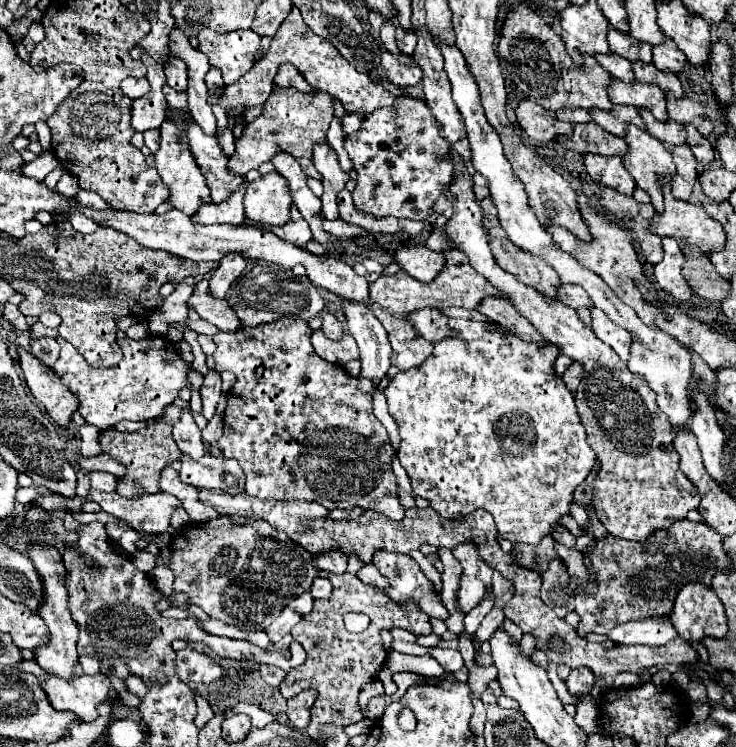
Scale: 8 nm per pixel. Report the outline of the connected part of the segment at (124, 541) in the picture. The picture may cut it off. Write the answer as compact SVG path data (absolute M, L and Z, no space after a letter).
M127 530L127 532L119 538L119 544L121 544L121 548L123 548L125 552L135 554L135 542L137 542L137 540L141 540L141 534L139 534L137 530Z

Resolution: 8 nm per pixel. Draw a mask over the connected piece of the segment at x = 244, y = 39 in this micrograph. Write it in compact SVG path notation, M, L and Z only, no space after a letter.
M211 30L199 32L199 50L209 56L211 66L221 68L223 82L233 84L247 74L255 64L259 50L259 34L253 30L235 30L217 34Z

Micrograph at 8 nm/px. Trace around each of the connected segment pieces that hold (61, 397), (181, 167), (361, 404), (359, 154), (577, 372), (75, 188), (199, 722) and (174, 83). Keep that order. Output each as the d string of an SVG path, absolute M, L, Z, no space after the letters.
M19 348L19 364L25 374L25 382L31 390L31 394L45 406L49 416L59 426L71 424L71 414L77 410L77 398L71 394L71 390L59 380L55 372L51 372L49 366L45 366L41 360L37 360L31 352Z
M171 108L171 118L165 118L161 124L161 144L159 150L155 152L155 168L159 172L159 176L163 178L163 182L171 188L171 196L167 202L173 204L173 208L185 212L185 214L193 214L195 208L199 208L205 202L211 202L209 198L209 188L207 188L207 180L199 168L199 164L195 162L193 152L189 150L187 142L181 142L181 136L187 130L187 118L189 110L173 110Z
M279 318L275 322L267 322L267 324L259 324L255 328L241 328L235 332L217 332L213 336L217 350L213 354L215 358L215 368L217 370L231 370L237 378L237 382L233 384L233 388L227 392L227 408L223 412L223 424L225 424L225 432L223 436L211 444L211 456L217 458L235 458L239 462L239 466L245 472L245 490L251 496L257 498L275 498L275 500L315 500L319 504L323 504L327 510L333 508L363 508L363 510L375 510L391 520L403 520L405 518L405 508L399 504L399 496L397 496L397 476L393 474L391 462L395 458L395 448L389 442L389 436L385 432L385 426L375 418L373 414L373 404L371 404L371 396L363 394L357 384L359 380L351 374L345 372L343 366L339 364L331 364L327 360L323 360L311 346L311 334L313 330L309 328L309 324L305 320L295 320L295 318Z
M409 96L399 100L397 108L377 108L371 112L361 128L347 136L345 150L359 172L353 202L359 210L373 216L425 220L453 174L453 166L441 158L447 154L449 142L441 136L439 124L435 124L423 100Z
M573 362L573 364L567 368L567 372L563 374L563 380L565 380L567 388L569 388L573 394L577 392L577 386L579 386L581 378L583 378L583 366L577 364L577 362Z
M65 174L65 176L59 180L59 184L55 186L55 190L61 192L61 194L65 194L65 196L75 196L75 194L79 192L79 184L77 184L75 176Z
M199 694L195 696L195 700L197 700L197 718L195 718L195 726L201 728L203 724L207 724L207 720L211 720L213 708L211 708L211 702L209 702L207 698L199 696Z
M167 56L165 60L165 76L167 76L167 84L175 90L185 90L187 86L187 66L173 56Z

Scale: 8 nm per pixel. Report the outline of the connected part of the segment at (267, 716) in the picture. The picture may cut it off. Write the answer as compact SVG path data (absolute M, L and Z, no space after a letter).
M238 703L231 708L234 713L245 713L250 716L252 727L264 728L267 724L275 721L275 718L269 712L264 711L259 706L249 703Z

